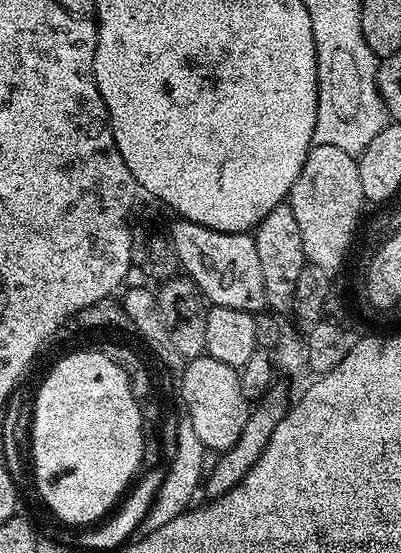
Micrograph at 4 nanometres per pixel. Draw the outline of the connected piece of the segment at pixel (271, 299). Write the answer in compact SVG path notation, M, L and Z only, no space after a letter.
M288 203L271 207L267 215L257 224L252 234L255 248L259 253L260 269L263 270L263 291L266 306L274 314L282 315L298 300L297 284L299 275L307 268L303 239L299 235L299 222L295 219L295 211L291 211Z

